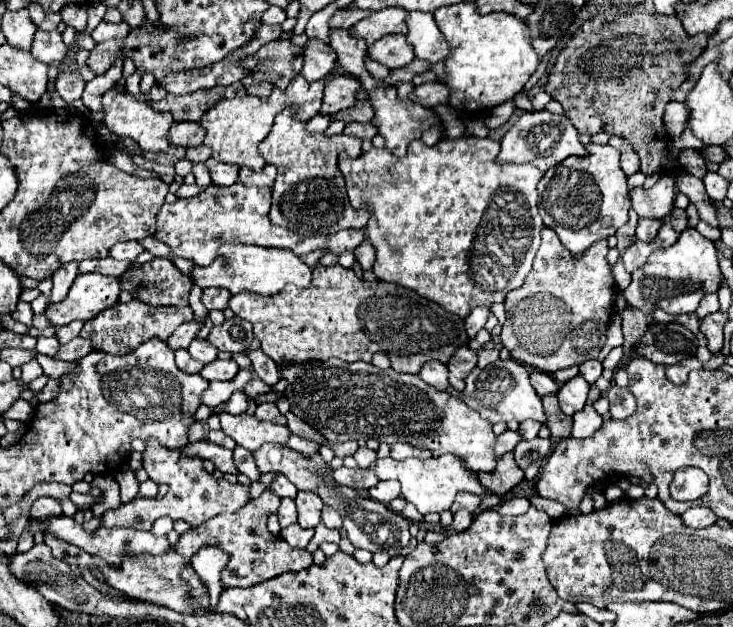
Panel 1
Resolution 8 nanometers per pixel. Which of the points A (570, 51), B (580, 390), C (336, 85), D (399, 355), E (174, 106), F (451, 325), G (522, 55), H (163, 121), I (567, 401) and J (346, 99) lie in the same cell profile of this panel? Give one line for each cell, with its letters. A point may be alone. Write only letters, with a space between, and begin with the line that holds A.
A
B I
C J
D F
E
G
H

